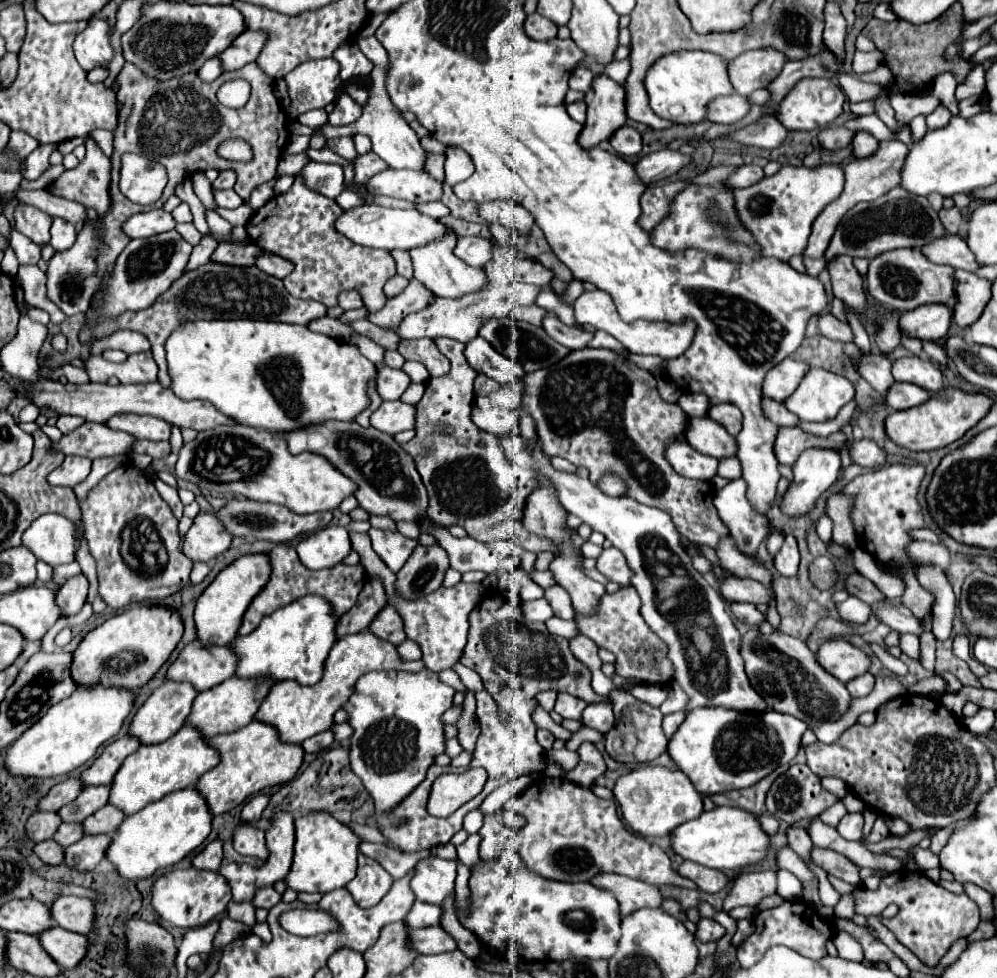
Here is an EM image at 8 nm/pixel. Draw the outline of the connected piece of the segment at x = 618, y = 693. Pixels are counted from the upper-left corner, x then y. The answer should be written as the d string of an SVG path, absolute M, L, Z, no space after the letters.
M614 689L610 693L614 703L614 715L616 725L604 735L606 737L606 751L608 755L618 763L650 763L656 757L660 757L666 751L666 735L662 731L662 713L660 709L638 701L630 693L624 693L622 689Z

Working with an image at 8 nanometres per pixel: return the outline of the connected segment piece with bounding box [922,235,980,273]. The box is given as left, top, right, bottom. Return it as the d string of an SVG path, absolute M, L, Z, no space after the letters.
M948 235L942 241L934 241L932 245L926 245L922 251L932 263L952 265L954 269L964 269L970 273L976 273L980 269L974 253L958 235Z

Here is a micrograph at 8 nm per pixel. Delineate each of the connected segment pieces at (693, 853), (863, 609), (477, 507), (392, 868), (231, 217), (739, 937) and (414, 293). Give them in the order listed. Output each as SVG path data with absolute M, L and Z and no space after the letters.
M714 807L712 811L702 813L698 819L692 819L670 837L672 849L686 861L700 863L712 869L746 869L758 867L770 849L770 835L762 829L758 817L746 809L736 807Z
M850 597L844 603L838 603L836 609L838 609L840 617L844 621L848 621L848 623L866 623L870 613L872 613L870 605L860 601L860 599L856 599L856 597Z
M436 337L434 343L450 359L452 369L444 377L426 381L428 389L426 389L424 397L420 399L420 403L416 405L416 409L418 409L416 429L414 429L416 435L412 441L408 441L402 447L416 461L416 469L428 489L432 519L440 521L440 525L444 525L444 527L458 523L468 531L470 537L474 537L478 541L492 541L492 539L496 539L496 535L490 535L490 529L494 525L508 521L508 519L520 523L520 513L524 509L524 497L536 487L536 479L530 469L520 469L506 459L504 449L500 447L500 441L496 435L484 433L484 431L476 429L476 425L472 425L472 417L470 417L472 401L474 401L472 383L474 383L476 371L464 361L464 355L462 355L464 345L460 341L454 341L448 337Z
M362 841L362 843L360 843L360 851L362 851L364 855L380 861L380 865L382 865L394 879L404 877L404 873L408 873L408 869L412 869L420 859L431 856L429 850L402 855L400 851L394 851L394 849L386 847L386 845L370 843L370 841Z
M244 204L232 210L217 207L214 211L224 219L228 220L228 222L232 223L233 226L245 226L250 220L250 217L255 213L253 209L251 210L251 207Z
M739 920L737 931L732 938L731 944L735 947L741 945L753 932L754 932L754 925L746 920Z
M410 279L408 287L400 295L390 297L388 303L384 305L384 309L380 309L380 313L370 313L368 321L372 321L378 327L390 329L390 327L398 325L408 313L428 307L432 303L432 299L434 299L434 293L428 291L424 283Z

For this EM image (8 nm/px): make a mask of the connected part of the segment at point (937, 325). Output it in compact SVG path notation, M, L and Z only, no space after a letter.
M924 305L902 313L900 331L920 341L938 341L946 337L952 309L946 305Z

